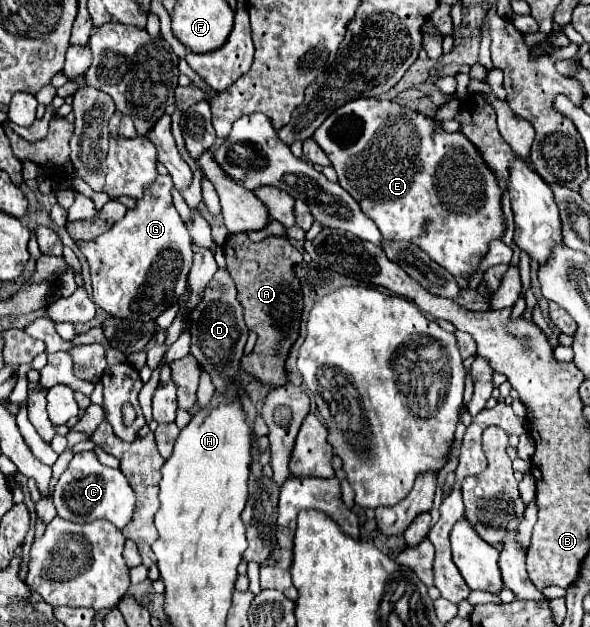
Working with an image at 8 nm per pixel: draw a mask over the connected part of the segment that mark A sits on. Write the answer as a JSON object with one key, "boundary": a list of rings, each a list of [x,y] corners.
{"boundary":[[[245,233],[229,235],[223,245],[227,271],[233,277],[239,303],[245,307],[245,323],[249,331],[257,333],[257,343],[253,353],[241,359],[241,367],[255,377],[261,385],[279,387],[289,383],[285,361],[289,357],[291,345],[299,337],[301,313],[303,313],[303,293],[301,283],[295,275],[295,265],[303,261],[303,255],[287,241],[287,237],[267,237],[261,243],[249,241]]]}

